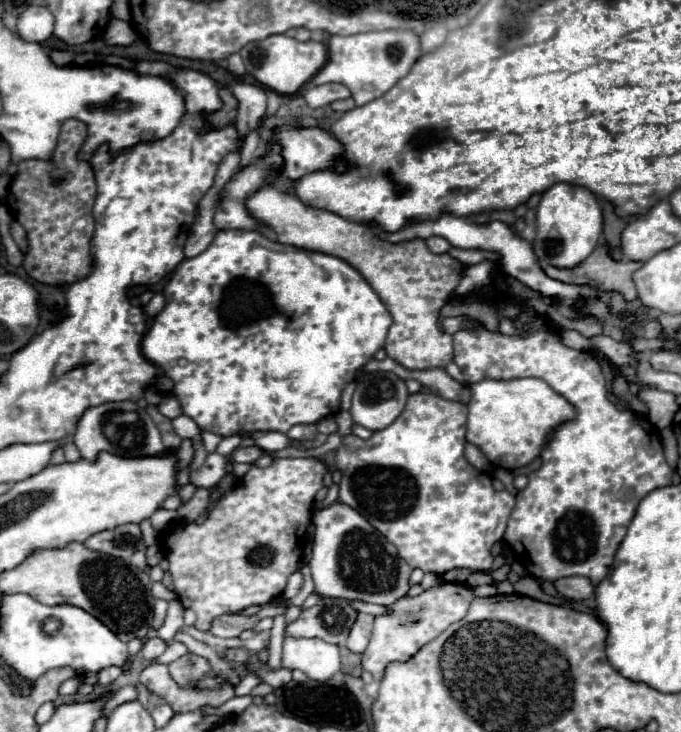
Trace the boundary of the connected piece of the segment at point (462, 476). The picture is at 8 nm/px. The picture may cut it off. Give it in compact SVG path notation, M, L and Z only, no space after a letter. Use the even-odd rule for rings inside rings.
M412 394L404 412L384 430L372 432L368 440L346 434L336 450L336 468L342 472L338 502L352 506L386 540L398 548L398 556L412 568L444 574L454 568L488 572L492 568L492 546L502 540L514 496L508 490L496 492L490 476L478 472L464 458L466 404L444 400L438 394Z

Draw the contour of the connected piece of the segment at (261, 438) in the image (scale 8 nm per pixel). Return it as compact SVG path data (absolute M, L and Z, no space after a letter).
M256 432L256 434L252 434L252 438L254 438L256 446L266 452L278 452L288 446L288 438L282 432Z

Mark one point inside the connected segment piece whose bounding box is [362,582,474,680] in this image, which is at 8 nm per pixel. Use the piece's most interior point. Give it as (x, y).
(412, 622)

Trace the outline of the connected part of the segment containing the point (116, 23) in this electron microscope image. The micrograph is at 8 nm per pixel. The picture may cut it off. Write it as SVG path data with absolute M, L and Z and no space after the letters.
M112 18L110 24L106 26L102 38L110 46L130 46L136 40L136 34L134 34L134 30L132 30L132 26L128 22L118 20L118 18Z

